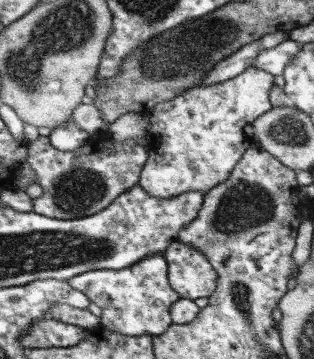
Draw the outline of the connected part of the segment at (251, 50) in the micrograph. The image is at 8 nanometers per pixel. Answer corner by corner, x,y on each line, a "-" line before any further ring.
261,40
246,44
238,52
225,58
225,60
215,64
205,79
193,88
203,88
203,86
211,86
211,84
219,84
225,80
231,80
234,76
242,74
247,68
253,65
253,61
259,55
259,51
263,49

